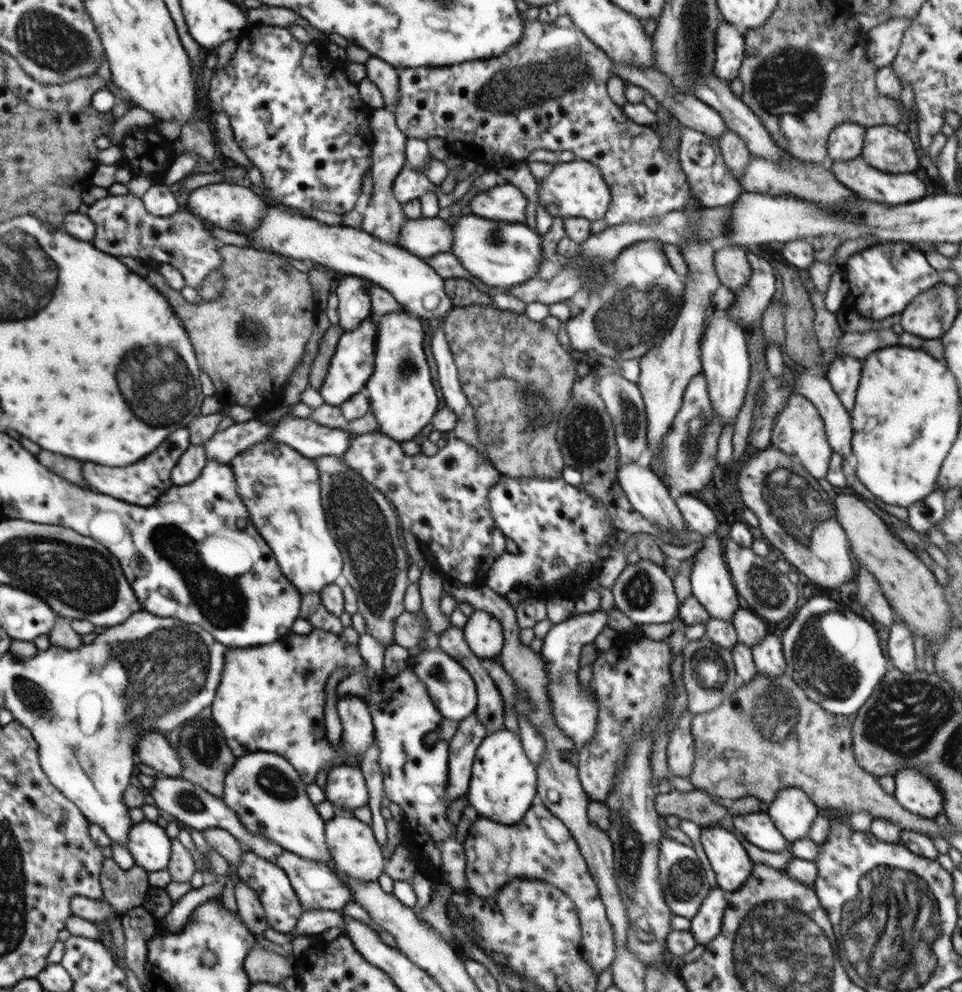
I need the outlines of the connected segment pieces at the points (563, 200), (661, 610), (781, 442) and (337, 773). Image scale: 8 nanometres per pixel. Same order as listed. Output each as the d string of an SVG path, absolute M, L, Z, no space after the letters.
M576 159L572 162L558 162L552 172L539 182L539 203L553 216L567 218L582 217L591 222L605 219L611 201L611 192L600 169L591 162Z
M648 559L628 565L611 588L614 608L624 612L637 625L664 624L679 616L679 604L672 578L663 567Z
M793 393L787 400L776 418L771 434L771 446L778 447L778 450L782 450L784 454L792 455L813 478L825 480L833 451L827 441L823 418L805 396Z
M342 764L334 766L334 768L328 771L325 784L325 800L331 802L338 812L353 812L356 808L360 808L360 806L368 805L368 799L367 782L359 767Z

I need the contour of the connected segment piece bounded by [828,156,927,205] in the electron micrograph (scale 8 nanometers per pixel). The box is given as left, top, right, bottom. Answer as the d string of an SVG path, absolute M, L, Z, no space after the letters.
M861 156L846 162L830 160L828 165L831 172L844 186L867 201L903 205L927 196L926 184L916 177L914 172L890 174L882 170L876 170L876 167L870 166Z

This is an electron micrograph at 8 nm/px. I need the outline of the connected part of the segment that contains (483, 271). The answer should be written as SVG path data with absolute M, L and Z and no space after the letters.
M462 215L454 220L454 254L472 276L501 290L512 288L537 276L543 263L542 236L522 222L497 222L476 216Z

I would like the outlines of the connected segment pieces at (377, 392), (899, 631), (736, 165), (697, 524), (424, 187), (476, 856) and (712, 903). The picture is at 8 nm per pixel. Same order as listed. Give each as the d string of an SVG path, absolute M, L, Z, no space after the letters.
M406 311L403 312L389 312L388 314L382 314L375 316L377 324L377 335L375 336L375 367L372 373L372 376L368 379L366 390L368 390L368 398L371 404L371 412L373 412L376 422L378 423L379 431L388 436L390 439L395 440L396 442L402 443L406 440L413 440L414 436L421 434L421 430L431 422L432 417L439 410L438 404L438 390L434 387L432 383L432 376L430 375L430 369L428 368L428 362L426 361L426 354L424 353L424 343L429 338L429 325L424 322L418 316L412 315Z
M895 623L889 630L888 642L886 642L888 656L895 668L905 673L918 670L913 641L912 633L904 625Z
M728 128L719 138L719 148L730 174L740 183L741 176L751 161L751 153L747 149L745 139Z
M692 495L675 496L675 502L684 524L687 524L691 531L702 535L703 538L716 533L718 528L716 514L704 502Z
M403 167L400 174L395 178L392 188L395 199L405 205L411 200L419 199L429 190L436 190L436 185L423 173Z
M531 805L516 824L500 824L478 817L464 835L465 875L469 892L488 898L513 878L535 878L562 890L573 900L582 930L582 955L596 976L614 963L614 934L606 907L587 862L571 831L545 806Z
M717 886L709 890L699 906L698 912L691 918L689 932L694 935L696 944L709 945L721 932L727 899L727 893L720 887Z

